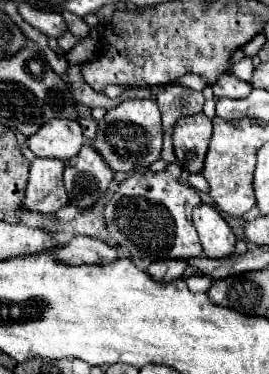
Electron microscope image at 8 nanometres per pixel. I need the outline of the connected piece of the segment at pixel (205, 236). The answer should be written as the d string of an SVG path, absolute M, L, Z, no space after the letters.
M199 205L193 209L193 223L207 257L223 259L233 255L237 239L227 221L211 205Z

